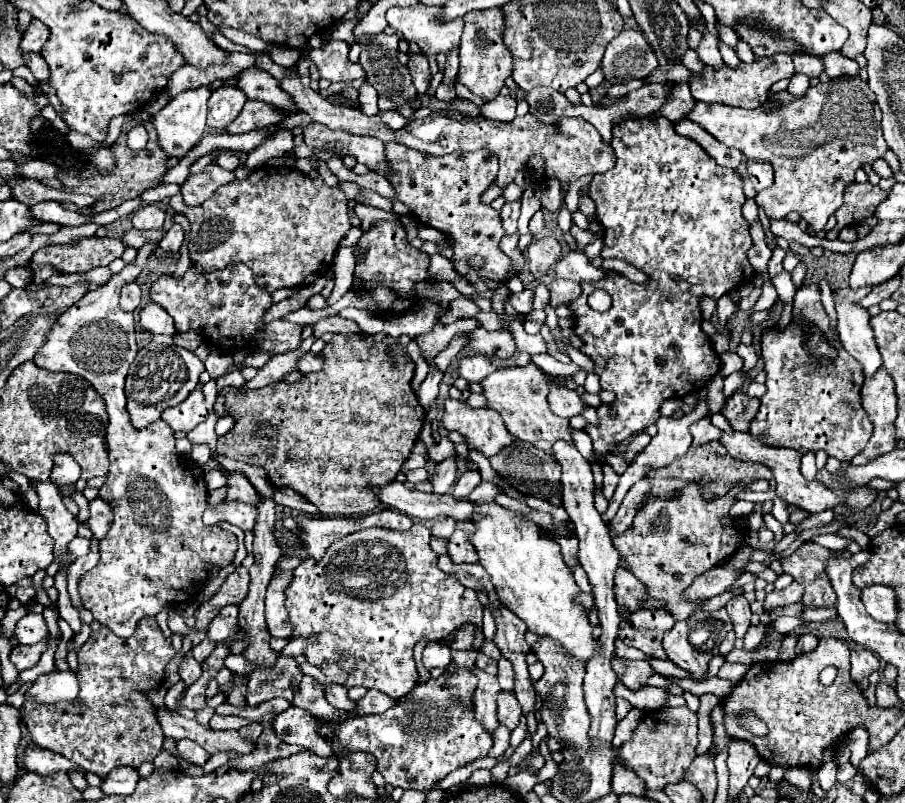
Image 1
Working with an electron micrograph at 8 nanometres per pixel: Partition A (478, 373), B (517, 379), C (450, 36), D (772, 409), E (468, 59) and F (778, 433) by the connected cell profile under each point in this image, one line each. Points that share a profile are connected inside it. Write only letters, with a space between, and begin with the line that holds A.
A
B
C
D F
E

